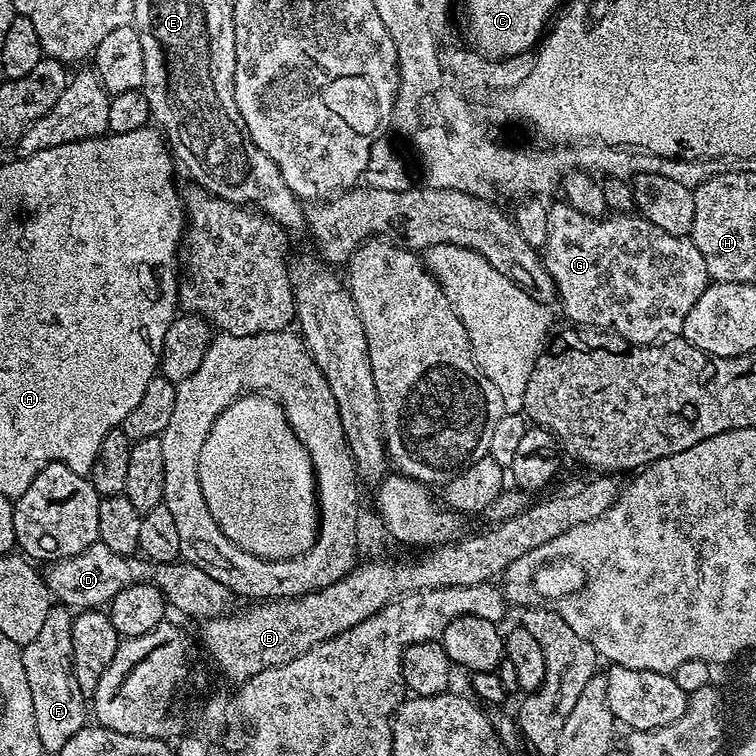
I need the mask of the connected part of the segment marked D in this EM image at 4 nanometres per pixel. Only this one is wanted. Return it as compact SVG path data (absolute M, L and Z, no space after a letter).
M91 544L82 554L74 554L65 560L57 560L46 572L48 590L61 605L71 610L100 610L112 603L113 598L131 584L153 583L164 593L165 601L172 604L184 616L193 616L197 622L213 620L215 616L226 616L233 611L234 593L222 582L214 582L206 570L187 562L153 564L139 555L114 554L110 546Z

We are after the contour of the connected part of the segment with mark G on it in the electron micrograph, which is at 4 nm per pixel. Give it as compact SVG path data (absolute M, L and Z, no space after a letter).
M567 202L556 204L548 212L548 233L544 236L544 248L542 247L542 259L544 269L550 274L550 278L556 287L556 296L560 308L576 324L589 324L592 328L601 328L604 332L613 332L616 336L621 336L627 343L632 346L647 346L663 341L665 338L676 338L683 333L686 314L690 314L694 302L702 298L702 294L707 290L710 277L706 270L706 258L698 251L698 246L694 246L691 238L686 236L675 236L666 234L654 222L650 222L644 216L639 214L605 214L598 217L587 217L586 214L579 213L578 210L572 209Z

